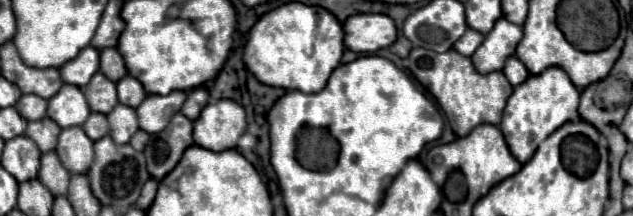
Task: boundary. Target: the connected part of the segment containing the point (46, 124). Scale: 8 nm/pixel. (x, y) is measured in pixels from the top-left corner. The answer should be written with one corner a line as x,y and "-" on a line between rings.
43,117
41,121
31,121
29,123
29,127
25,131
25,137
33,139
37,143
37,147
41,149
41,153
47,153
47,151
55,149
59,133
61,133
61,127
53,119

